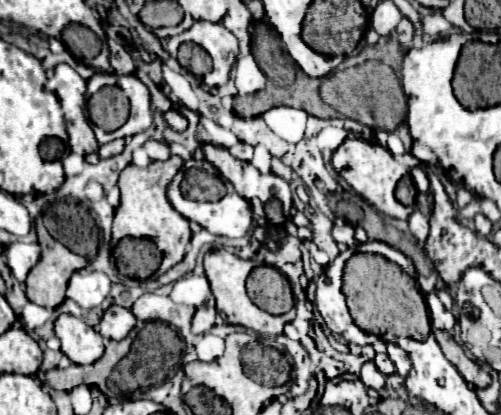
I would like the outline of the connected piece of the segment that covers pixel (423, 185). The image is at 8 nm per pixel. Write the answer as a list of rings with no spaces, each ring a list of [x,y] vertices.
[[[417,166],[411,169],[410,174],[413,177],[417,190],[421,193],[427,194],[430,190],[430,182],[425,170],[423,170],[421,166]]]

